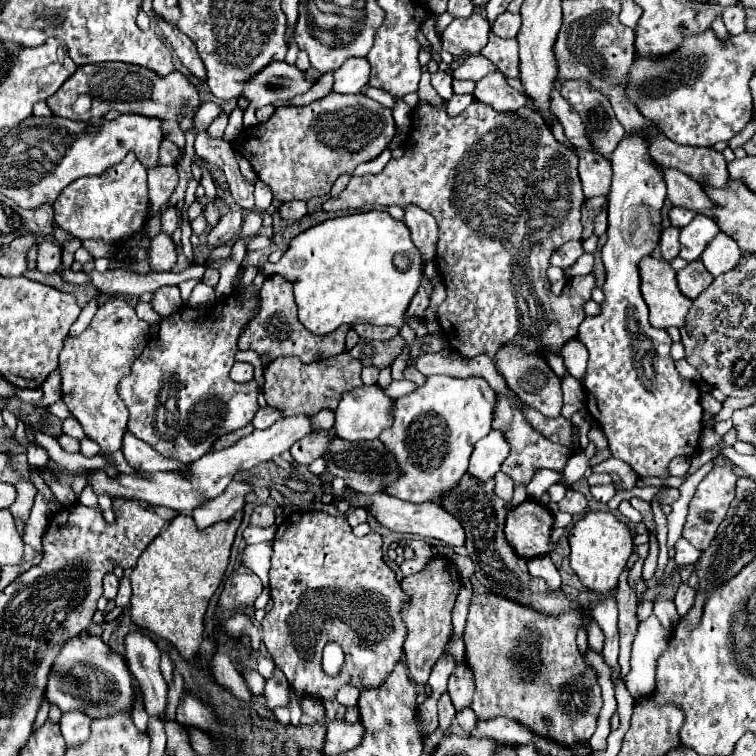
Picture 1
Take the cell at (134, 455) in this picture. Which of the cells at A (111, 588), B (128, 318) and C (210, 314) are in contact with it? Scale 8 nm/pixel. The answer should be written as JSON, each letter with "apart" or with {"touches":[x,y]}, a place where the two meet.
{"A":"apart","B":{"touches":[122,440]},"C":{"touches":[154,449]}}

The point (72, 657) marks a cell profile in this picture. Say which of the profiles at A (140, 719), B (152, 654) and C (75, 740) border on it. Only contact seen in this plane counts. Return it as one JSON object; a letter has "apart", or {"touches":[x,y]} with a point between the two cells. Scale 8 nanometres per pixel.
{"A":{"touches":[134,705]},"B":{"touches":[131,672]},"C":{"touches":[79,711]}}

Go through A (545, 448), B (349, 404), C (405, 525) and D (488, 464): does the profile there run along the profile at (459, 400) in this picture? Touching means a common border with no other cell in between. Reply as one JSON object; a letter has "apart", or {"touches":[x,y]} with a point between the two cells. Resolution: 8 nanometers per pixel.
{"A":{"touches":[495,413]},"B":{"touches":[393,419]},"C":{"touches":[411,501]},"D":{"touches":[473,449]}}

